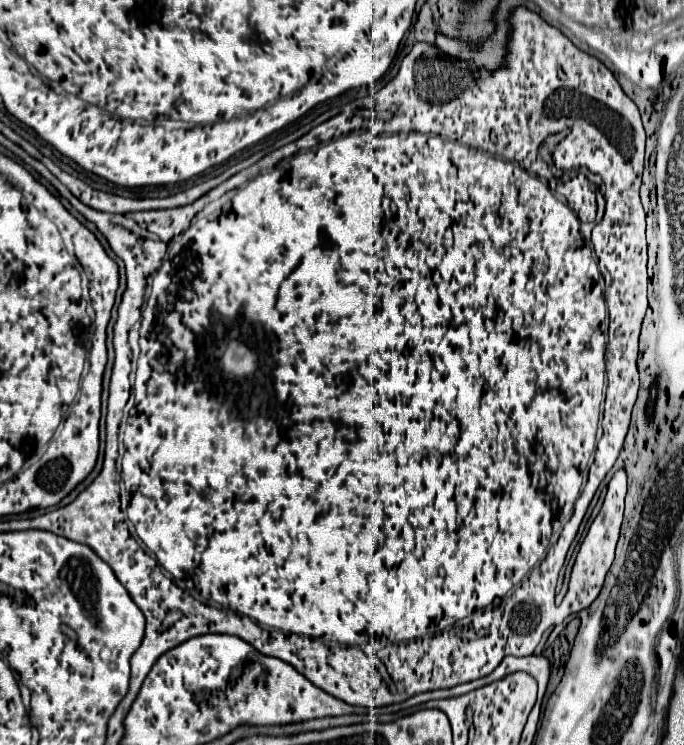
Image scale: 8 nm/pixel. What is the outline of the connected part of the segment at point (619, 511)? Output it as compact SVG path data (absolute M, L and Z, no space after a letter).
M622 468L612 476L604 504L602 504L598 516L594 518L594 522L590 524L590 530L578 550L578 556L576 556L576 562L574 562L574 568L570 574L568 592L566 592L561 604L557 605L560 620L564 620L568 614L574 614L574 612L588 608L596 600L596 596L600 594L600 588L604 584L604 576L612 566L614 548L616 548L616 542L620 536L620 524L622 524L622 514L624 514L624 496L626 496L626 470Z

